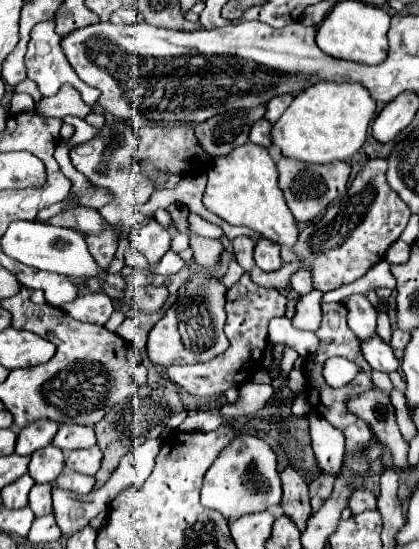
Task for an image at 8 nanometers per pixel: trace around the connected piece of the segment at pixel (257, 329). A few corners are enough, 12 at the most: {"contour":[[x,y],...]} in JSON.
{"contour":[[244,272],[226,292],[230,348],[166,366],[194,396],[220,396],[260,370],[286,296]]}

